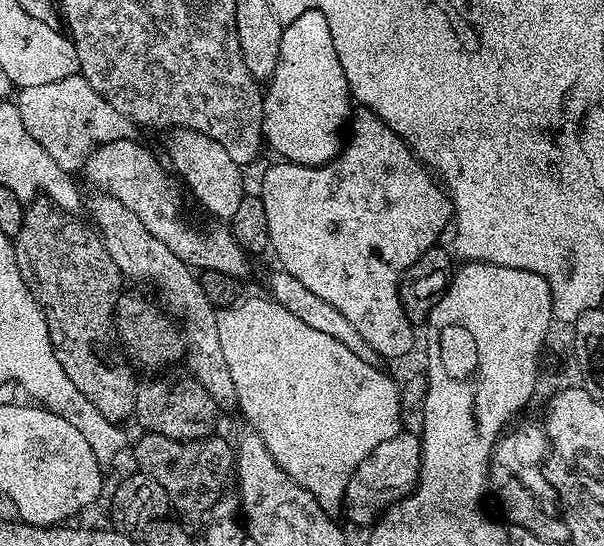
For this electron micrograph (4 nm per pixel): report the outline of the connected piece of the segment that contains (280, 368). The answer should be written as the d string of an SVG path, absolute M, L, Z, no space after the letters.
M245 297L235 306L221 309L216 315L218 336L222 336L222 353L226 355L226 364L230 364L230 377L234 380L238 410L241 410L253 422L249 423L254 427L256 433L262 436L266 448L270 448L270 456L274 456L274 460L294 481L302 484L302 488L306 488L314 497L321 499L325 507L333 508L332 506L336 505L338 508L343 507L346 484L350 484L350 476L354 476L354 468L358 468L358 464L362 464L362 460L366 460L366 456L370 456L370 452L374 452L374 448L378 448L378 444L383 444L385 440L390 440L394 435L401 433L402 391L397 379L383 374L378 368L379 365L354 356L354 352L350 352L350 348L346 348L346 344L338 344L338 340L334 340L334 336L326 336L323 332L317 332L316 329L302 324L302 320L298 320L298 316L286 312L286 308L277 305L271 297L263 297Z

